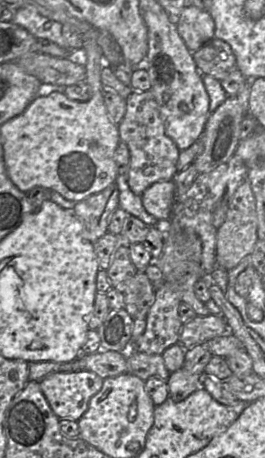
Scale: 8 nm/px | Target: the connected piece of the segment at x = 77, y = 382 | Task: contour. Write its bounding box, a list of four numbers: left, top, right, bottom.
[40,371,103,421]

